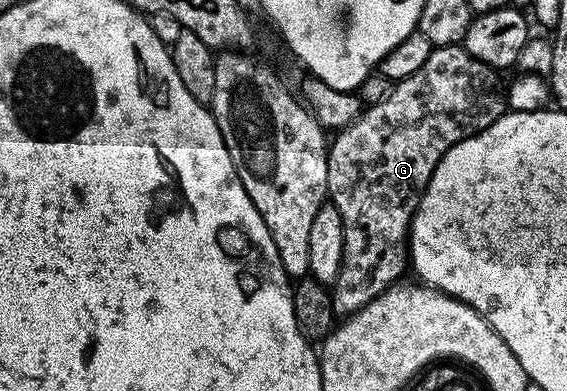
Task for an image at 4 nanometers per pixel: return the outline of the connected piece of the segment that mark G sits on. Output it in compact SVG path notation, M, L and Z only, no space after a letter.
M450 44L444 48L432 47L429 58L425 58L425 62L421 65L421 70L417 70L417 74L409 74L409 78L398 81L392 87L391 93L385 98L381 98L381 102L364 107L363 113L348 128L334 133L335 140L333 136L327 149L327 195L329 202L333 206L337 206L337 214L341 214L341 222L345 230L341 270L331 292L331 308L335 311L336 317L346 318L355 312L360 312L365 306L369 306L369 302L373 302L373 298L380 296L386 288L392 287L402 277L399 275L403 270L405 272L408 269L411 223L415 212L419 209L419 199L423 197L423 193L427 191L429 182L433 178L433 170L437 170L441 158L445 158L447 151L453 146L457 146L457 142L475 136L481 130L493 126L493 122L497 122L497 118L505 111L505 88L502 83L499 85L499 76L500 73L496 69L489 67L488 64L477 58L473 58L467 53L466 48L458 44Z

